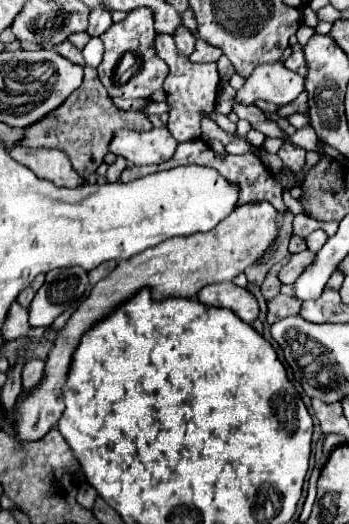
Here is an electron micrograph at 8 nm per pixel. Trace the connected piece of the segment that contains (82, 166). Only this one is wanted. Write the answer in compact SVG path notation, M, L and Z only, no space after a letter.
M81 88L75 90L61 108L53 110L49 116L45 116L41 122L25 128L25 140L23 146L31 148L59 148L63 150L73 168L79 172L79 176L87 178L97 170L97 166L103 162L105 154L109 152L109 142L113 138L113 132L117 128L133 128L133 130L151 130L151 122L143 112L125 112L113 106L107 92L101 90L89 90L83 94L85 100L81 100Z

